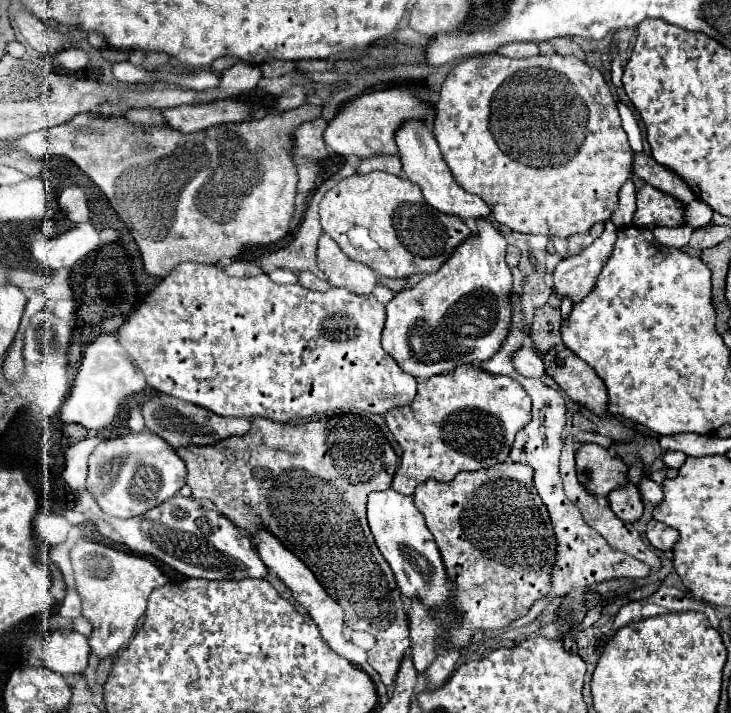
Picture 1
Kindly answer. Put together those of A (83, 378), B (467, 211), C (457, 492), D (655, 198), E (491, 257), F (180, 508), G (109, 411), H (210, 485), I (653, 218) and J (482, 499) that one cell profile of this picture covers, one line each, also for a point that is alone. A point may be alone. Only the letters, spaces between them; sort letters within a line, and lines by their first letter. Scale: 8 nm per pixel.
A G
B
C J
D I
E
F
H

